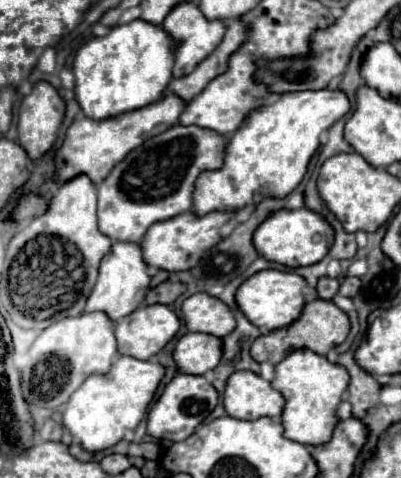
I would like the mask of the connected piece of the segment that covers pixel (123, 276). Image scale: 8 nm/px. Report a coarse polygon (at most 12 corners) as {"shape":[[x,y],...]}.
{"shape":[[115,242],[83,314],[137,310],[149,290],[139,244]]}

